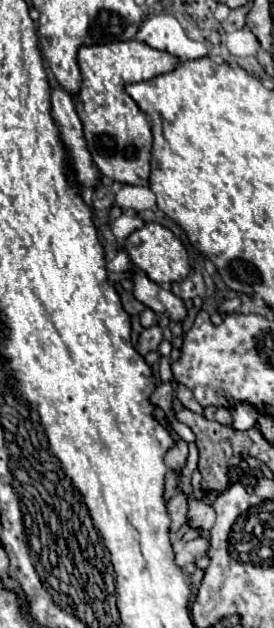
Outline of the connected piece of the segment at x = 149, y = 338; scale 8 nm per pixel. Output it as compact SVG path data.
M152 326L152 328L144 330L144 332L140 334L140 340L138 340L138 346L136 346L138 354L146 356L148 352L156 350L158 344L160 344L160 340L162 340L162 330L160 330L160 326Z

